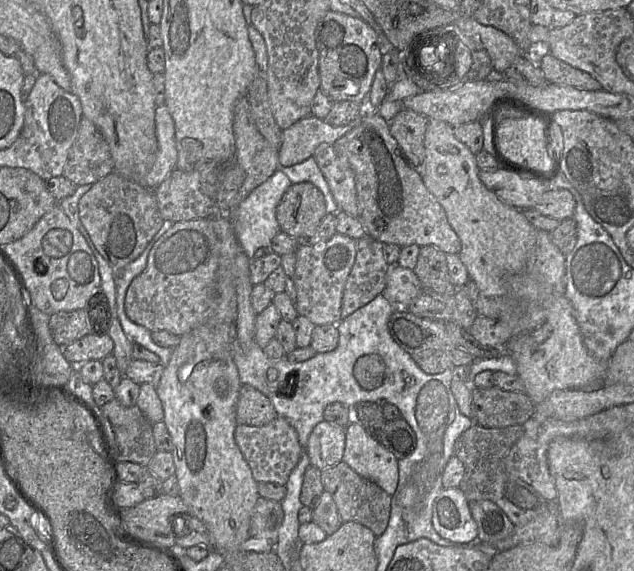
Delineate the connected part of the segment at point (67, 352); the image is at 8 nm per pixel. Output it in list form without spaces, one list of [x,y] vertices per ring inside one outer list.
[[[90,333],[63,347],[65,358],[74,366],[89,360],[103,360],[114,351],[114,342],[109,334]]]

